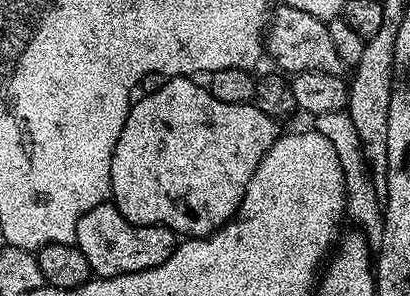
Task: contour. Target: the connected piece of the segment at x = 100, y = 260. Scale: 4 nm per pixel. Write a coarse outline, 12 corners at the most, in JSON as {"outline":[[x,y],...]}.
{"outline":[[113,203],[85,211],[75,245],[95,277],[157,267],[177,235]]}

